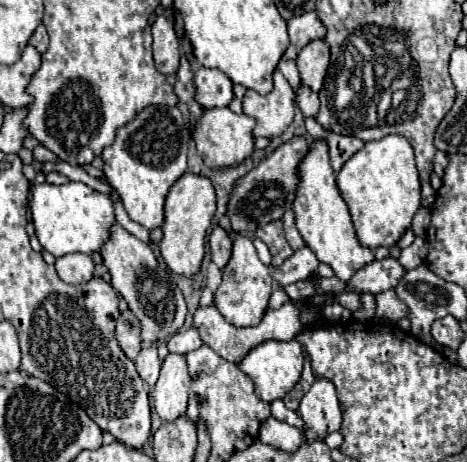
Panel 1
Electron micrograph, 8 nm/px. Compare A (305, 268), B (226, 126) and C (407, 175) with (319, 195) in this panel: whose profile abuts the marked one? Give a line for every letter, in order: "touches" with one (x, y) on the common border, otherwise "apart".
A: touches (314, 253)
B: apart
C: touches (350, 215)

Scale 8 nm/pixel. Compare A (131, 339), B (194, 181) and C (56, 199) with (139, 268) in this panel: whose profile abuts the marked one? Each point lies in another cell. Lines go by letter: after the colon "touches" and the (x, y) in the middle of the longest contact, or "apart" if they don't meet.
A: touches (139, 325)
B: touches (167, 269)
C: touches (109, 237)

